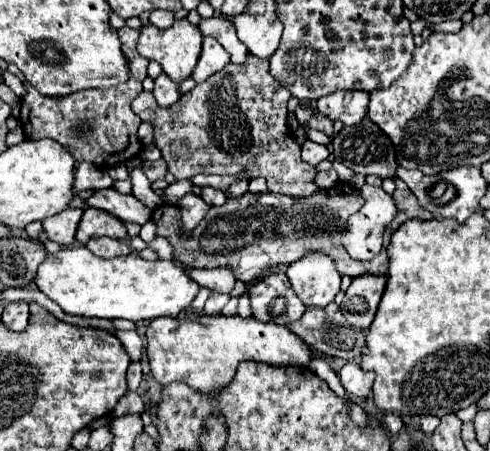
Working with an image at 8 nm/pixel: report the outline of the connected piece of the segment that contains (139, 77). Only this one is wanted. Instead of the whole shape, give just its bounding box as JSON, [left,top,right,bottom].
[20,26,148,166]

